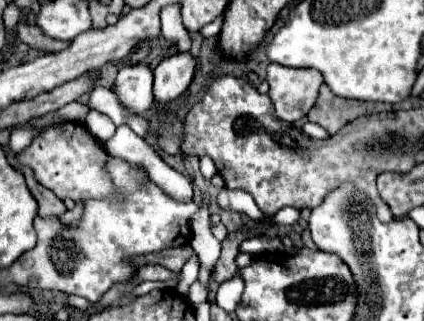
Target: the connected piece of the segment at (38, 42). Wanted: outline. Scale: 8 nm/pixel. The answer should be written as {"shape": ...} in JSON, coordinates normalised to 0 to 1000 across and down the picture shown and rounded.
{"shape":[[[50,50],[40,75],[40,109],[50,131],[66,137],[80,156],[99,156],[99,162],[134,162],[165,137],[158,128],[113,118],[85,78],[71,81],[57,75],[57,50]]]}

